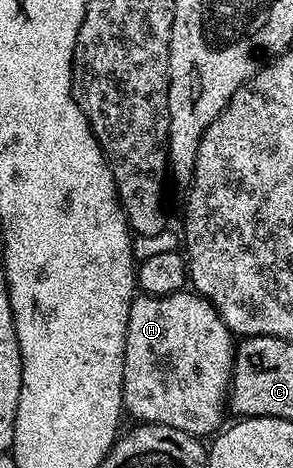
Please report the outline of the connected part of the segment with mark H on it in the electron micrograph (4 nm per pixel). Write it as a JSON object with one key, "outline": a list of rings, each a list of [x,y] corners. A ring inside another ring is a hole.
{"outline":[[[180,292],[158,298],[140,293],[129,308],[124,411],[140,423],[156,422],[200,440],[206,439],[206,434],[214,435],[224,425],[223,409],[229,406],[236,345],[225,320],[201,295]]]}

